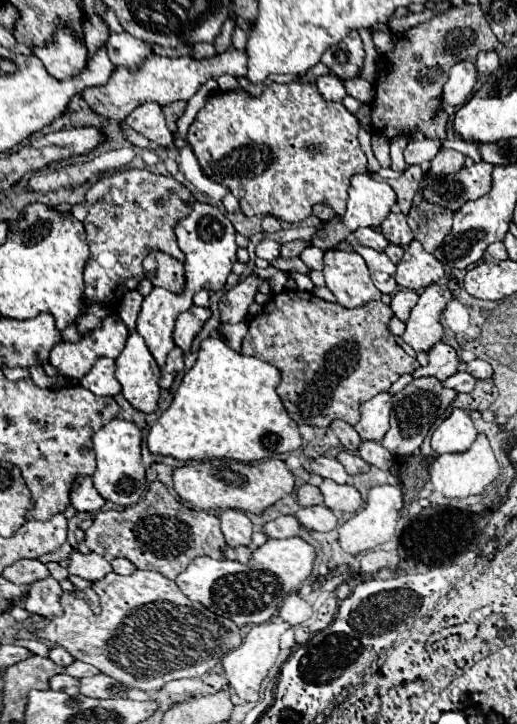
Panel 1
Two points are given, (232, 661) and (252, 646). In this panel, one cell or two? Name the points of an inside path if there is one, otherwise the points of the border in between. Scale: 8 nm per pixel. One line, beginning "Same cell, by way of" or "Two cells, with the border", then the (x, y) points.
Same cell, by way of (243, 658)

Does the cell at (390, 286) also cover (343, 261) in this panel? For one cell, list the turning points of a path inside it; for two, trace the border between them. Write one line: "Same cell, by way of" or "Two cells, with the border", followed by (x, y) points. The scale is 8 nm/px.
Two cells, with the border (332, 249), (350, 253), (355, 251), (357, 254), (360, 254), (369, 267), (371, 280), (382, 292), (382, 295)

